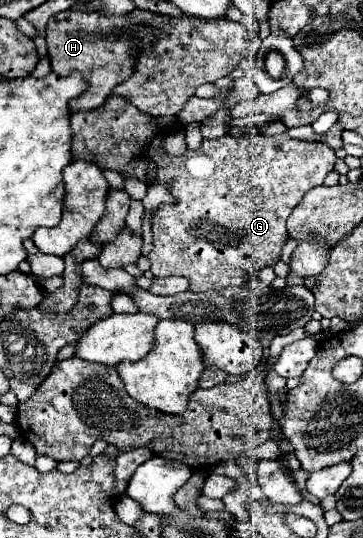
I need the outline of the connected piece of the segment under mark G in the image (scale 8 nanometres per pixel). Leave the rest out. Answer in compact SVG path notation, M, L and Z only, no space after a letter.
M111 95L101 107L97 107L95 111L79 111L71 117L71 129L73 129L73 155L75 159L83 159L83 161L89 161L89 163L95 163L99 165L101 169L111 169L111 171L117 171L121 175L141 176L134 177L136 179L141 178L141 181L148 184L163 183L163 185L169 185L169 193L175 197L173 203L161 203L153 215L153 225L151 225L151 231L153 231L153 251L147 255L147 259L151 261L151 273L155 277L171 277L171 275L181 275L181 277L187 277L189 283L191 283L191 291L211 291L211 289L223 289L223 287L239 287L239 285L245 285L249 283L251 279L257 279L257 273L267 267L267 265L273 265L281 259L281 249L285 245L285 241L289 239L287 237L287 229L285 229L285 223L287 223L287 217L291 215L291 211L301 203L303 195L317 187L317 185L323 185L327 173L333 171L333 165L337 161L335 157L335 151L323 143L315 143L315 141L303 141L303 139L291 139L287 133L283 135L277 135L277 137L267 137L267 135L243 135L243 137L233 137L233 135L223 135L219 139L203 139L201 147L197 151L191 151L187 149L183 155L179 157L173 157L173 155L167 155L161 147L161 141L165 139L167 131L163 129L163 125L155 125L155 119L149 117L149 115L143 115L137 107L133 107L133 103L127 99L127 97L121 97L121 95Z

